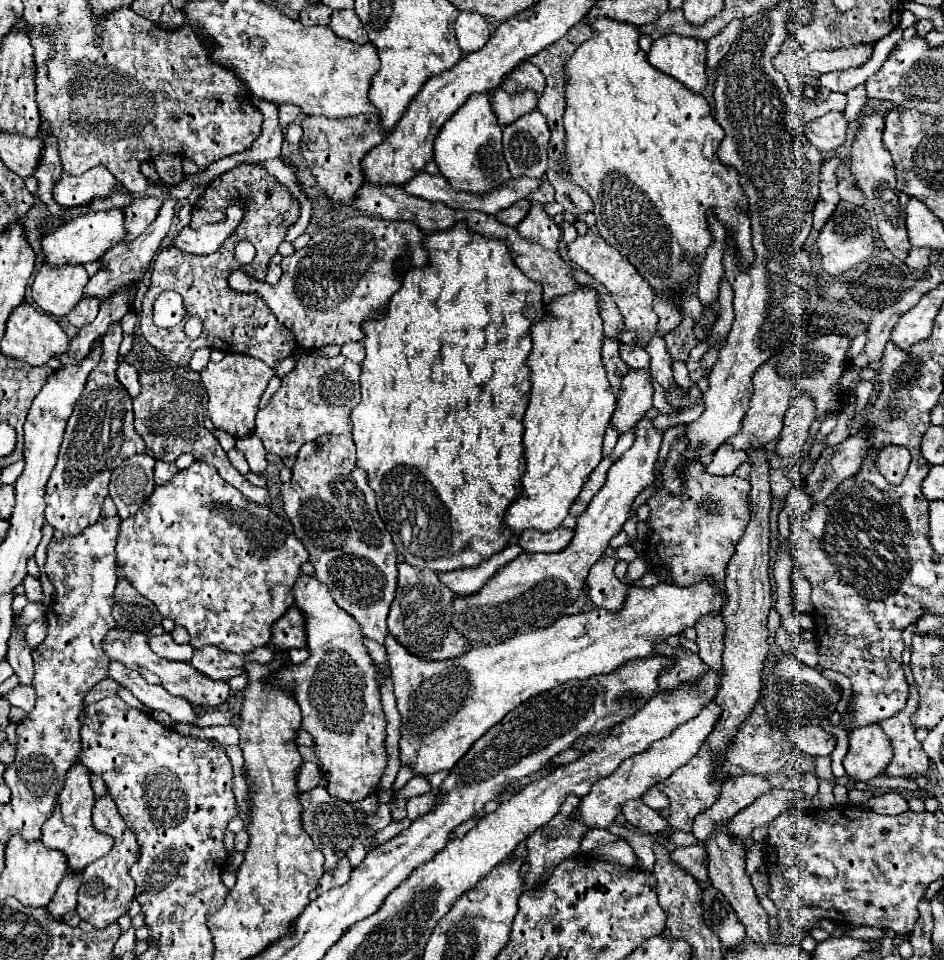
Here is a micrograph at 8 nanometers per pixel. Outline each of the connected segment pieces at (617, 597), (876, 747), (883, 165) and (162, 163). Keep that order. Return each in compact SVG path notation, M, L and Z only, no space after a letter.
M601 558L599 562L593 564L589 578L587 578L587 588L593 604L597 608L605 608L609 612L617 612L623 608L623 602L627 598L627 586L617 580L613 574L615 558Z
M869 724L849 734L849 752L843 758L843 768L851 780L867 782L885 772L891 756L893 748L881 726Z
M869 112L861 116L861 126L855 134L855 140L851 144L851 176L855 184L863 190L863 194L869 198L873 204L873 212L877 216L877 230L885 242L885 246L899 258L901 262L907 258L911 250L911 242L907 238L907 228L905 228L905 208L909 202L909 196L897 190L895 186L895 170L893 170L893 160L889 158L889 152L885 150L881 142L883 134L883 114L879 112Z
M159 154L155 160L155 170L159 172L159 176L163 178L163 182L175 186L179 184L179 180L183 178L183 168L181 168L181 158L177 154Z

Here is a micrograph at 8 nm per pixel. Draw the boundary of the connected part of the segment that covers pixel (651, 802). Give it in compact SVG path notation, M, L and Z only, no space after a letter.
M655 788L655 790L647 792L647 794L645 794L641 800L643 800L643 804L651 806L653 810L659 810L659 808L663 808L663 806L669 806L667 796L665 796L663 792L659 792L659 788Z

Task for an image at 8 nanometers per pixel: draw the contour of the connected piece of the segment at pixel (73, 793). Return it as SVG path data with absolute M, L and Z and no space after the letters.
M77 764L73 770L69 770L69 774L65 778L65 786L59 794L57 806L55 806L51 818L43 824L43 838L41 838L45 848L59 850L67 856L69 872L81 872L89 862L93 862L93 860L105 856L105 852L109 852L111 844L107 844L107 836L97 832L91 822L93 802L95 802L95 794L89 784L89 770L85 770L81 764Z

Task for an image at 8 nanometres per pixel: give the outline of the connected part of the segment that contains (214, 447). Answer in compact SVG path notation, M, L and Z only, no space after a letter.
M155 366L149 368L151 370L143 368L143 372L139 374L141 394L133 400L133 406L135 406L135 430L145 440L153 456L163 462L175 462L179 454L191 452L195 460L215 466L221 478L231 486L235 486L245 498L249 498L259 506L271 506L269 490L253 486L243 474L239 474L229 462L225 450L219 446L217 438L203 426L207 398L205 398L205 388L201 386L199 372L193 372L189 366L179 366L173 370L169 368L159 370Z

